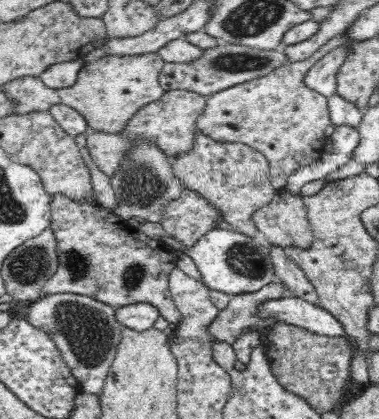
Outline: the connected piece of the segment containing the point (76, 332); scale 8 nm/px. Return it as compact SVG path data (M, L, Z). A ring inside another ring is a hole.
M52 293L34 300L25 309L31 327L47 331L82 391L101 396L117 353L124 328L143 333L153 327L159 312L148 303L132 303L113 308L96 299L74 293Z

